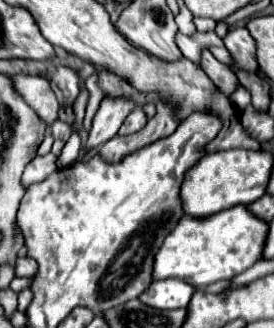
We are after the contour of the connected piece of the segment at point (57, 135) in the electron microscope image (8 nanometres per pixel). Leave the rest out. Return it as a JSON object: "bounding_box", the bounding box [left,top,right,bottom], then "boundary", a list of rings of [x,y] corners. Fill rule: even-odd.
{"bounding_box":[51,119,72,142],"boundary":[[[57,119],[51,126],[51,133],[54,139],[66,142],[72,134],[72,129],[65,122]]]}

